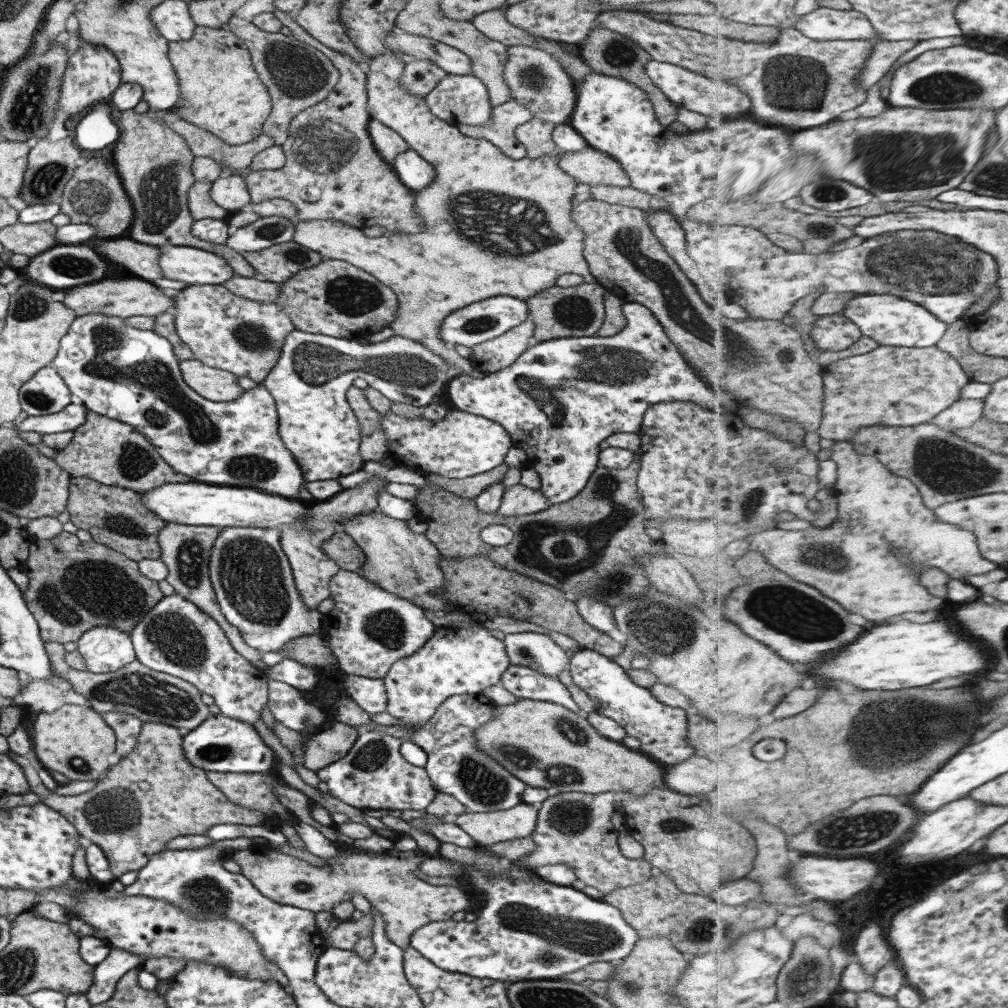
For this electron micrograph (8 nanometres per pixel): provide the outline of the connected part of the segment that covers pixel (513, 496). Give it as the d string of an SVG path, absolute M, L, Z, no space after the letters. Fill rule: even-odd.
M517 483L503 491L496 512L501 517L523 516L523 514L541 512L549 505L547 498L539 489L529 489Z

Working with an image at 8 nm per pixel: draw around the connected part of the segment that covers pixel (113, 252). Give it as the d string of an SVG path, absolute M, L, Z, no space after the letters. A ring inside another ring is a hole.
M128 237L113 239L96 238L88 241L93 250L113 262L123 264L129 275L146 281L161 279L162 275L157 266L157 254L159 247L147 246ZM155 264L155 266L153 266Z

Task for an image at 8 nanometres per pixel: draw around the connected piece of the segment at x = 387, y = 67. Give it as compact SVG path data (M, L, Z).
M381 53L370 60L365 70L366 111L370 119L379 121L399 134L409 144L409 149L435 170L435 177L429 185L412 191L415 196L413 208L423 222L423 230L409 236L397 234L369 238L359 228L335 220L294 220L292 241L329 259L341 259L360 268L391 288L397 296L395 317L388 325L393 335L409 338L427 347L449 367L457 369L458 374L469 375L474 363L459 356L455 350L447 349L438 338L439 326L449 313L490 297L509 296L524 301L552 288L556 279L563 274L575 274L582 279L582 283L596 284L583 258L585 236L569 218L576 183L559 170L557 159L561 157L561 152L557 150L534 159L525 156L511 160L486 140L466 137L456 126L439 120L429 112L423 96L411 96L399 86L399 75L403 68L404 63L398 62L397 54Z

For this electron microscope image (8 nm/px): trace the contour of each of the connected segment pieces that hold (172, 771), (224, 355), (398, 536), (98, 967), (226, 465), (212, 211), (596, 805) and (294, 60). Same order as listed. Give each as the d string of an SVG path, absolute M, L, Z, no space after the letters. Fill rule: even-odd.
M144 722L141 725L139 736L133 747L133 751L121 758L105 776L91 790L78 795L57 795L43 787L39 782L37 772L31 764L21 755L14 755L9 751L6 756L20 766L25 781L32 793L41 797L43 805L55 810L62 818L69 821L78 832L83 842L96 844L109 863L109 871L113 874L113 880L117 880L124 872L138 871L145 866L149 857L157 852L165 851L165 844L171 838L177 836L205 835L205 830L216 824L238 824L254 827L261 825L264 818L259 810L250 810L238 806L209 783L207 772L194 768L186 762L181 751L181 736L183 732L174 726L159 724L158 722Z
M187 285L171 293L170 300L175 333L181 343L193 352L193 359L211 368L226 370L234 376L250 378L253 382L261 382L265 378L279 358L285 336L294 329L287 314L274 303L253 302L237 297L221 285Z
M378 509L365 514L357 514L341 522L341 530L348 534L363 550L365 563L361 565L358 575L371 584L377 584L381 590L397 594L403 600L409 600L413 606L427 610L447 612L453 606L443 597L443 573L439 569L437 548L427 540L423 533L413 533L403 520L389 518Z
M109 946L107 957L94 966L93 982L85 992L87 1002L95 1006L109 1000L115 991L117 979L121 978L127 970L141 967L141 964L139 955Z
M95 313L74 317L67 333L59 340L55 357L48 364L67 385L72 399L95 414L133 426L175 472L192 481L257 489L303 501L299 498L299 488L304 484L301 470L277 433L275 402L269 391L259 384L244 390L233 401L204 400L183 382L179 360L165 338L151 330L130 328L124 322L125 318L119 316Z
M194 181L187 193L187 206L193 220L202 218L222 219L229 212L215 204L209 196L211 183Z
M564 792L557 793L557 796L548 796L541 808L537 809L536 823L533 832L530 834L531 839L535 842L535 850L527 854L525 858L517 858L512 864L517 867L533 870L537 865L546 864L564 864L573 869L575 877L583 885L593 887L603 895L615 889L633 886L645 882L651 876L649 874L650 864L641 859L628 859L621 856L618 849L619 832L611 824L610 818L614 814L613 802L615 802L614 792L599 794L585 794Z
M233 16L229 17L224 27L247 48L252 68L271 98L271 112L263 121L261 133L271 138L273 145L281 145L287 138L289 121L305 107L324 99L337 82L339 72L319 50L295 40L291 35L265 32L251 24L251 21Z

